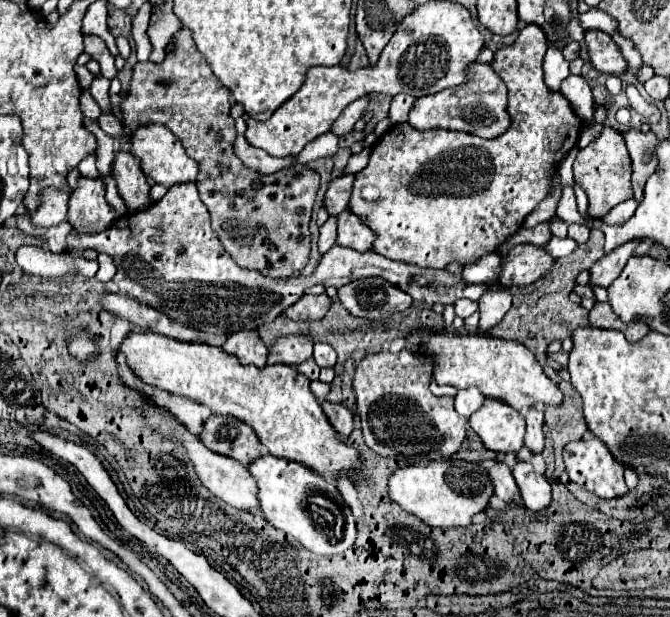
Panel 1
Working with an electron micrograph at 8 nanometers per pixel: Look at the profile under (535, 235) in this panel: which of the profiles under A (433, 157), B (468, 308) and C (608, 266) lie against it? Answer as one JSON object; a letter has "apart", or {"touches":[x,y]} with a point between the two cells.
{"A":{"touches":[507,239]},"B":"apart","C":"apart"}

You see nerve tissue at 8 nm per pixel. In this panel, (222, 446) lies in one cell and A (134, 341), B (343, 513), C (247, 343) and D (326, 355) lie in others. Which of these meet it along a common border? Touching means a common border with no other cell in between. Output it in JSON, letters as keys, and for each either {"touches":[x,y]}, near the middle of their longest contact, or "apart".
{"A":{"touches":[245,424]},"B":{"touches":[256,459]},"C":"apart","D":"apart"}

